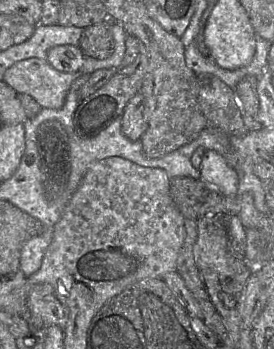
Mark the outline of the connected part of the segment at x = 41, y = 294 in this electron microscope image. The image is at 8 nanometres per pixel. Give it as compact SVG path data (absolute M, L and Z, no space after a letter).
M48 283L35 284L28 297L28 311L40 317L45 327L57 325L64 328L68 310L57 297L54 287Z

